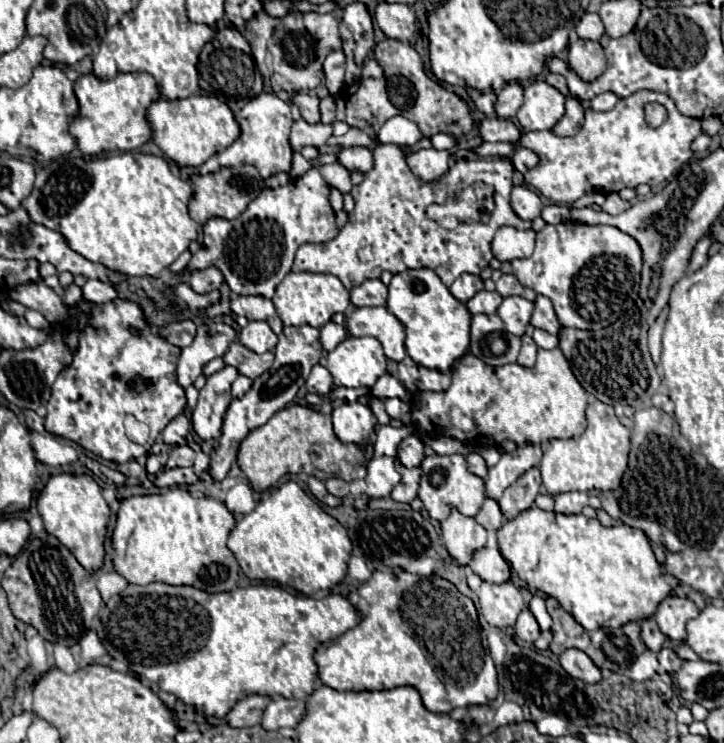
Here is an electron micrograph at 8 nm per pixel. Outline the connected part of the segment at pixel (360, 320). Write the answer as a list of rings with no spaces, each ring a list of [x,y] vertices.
[[[355,308],[347,318],[347,330],[351,336],[377,338],[389,360],[401,362],[407,356],[403,324],[387,308]]]

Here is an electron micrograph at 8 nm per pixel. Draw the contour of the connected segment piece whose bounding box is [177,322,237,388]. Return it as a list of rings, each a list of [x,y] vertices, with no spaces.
[[[209,322],[197,326],[197,336],[191,346],[181,350],[177,362],[177,380],[183,388],[191,386],[203,372],[205,364],[217,356],[223,356],[229,346],[237,340],[233,326],[225,322]]]

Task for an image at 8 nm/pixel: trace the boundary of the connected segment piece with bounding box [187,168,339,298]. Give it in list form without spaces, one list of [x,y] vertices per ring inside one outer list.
[[[311,168],[301,178],[291,180],[287,186],[265,188],[247,210],[235,218],[211,218],[203,226],[203,248],[199,248],[187,264],[189,272],[215,266],[223,272],[229,288],[239,296],[265,296],[273,298],[277,284],[289,274],[295,252],[307,242],[329,242],[339,234],[335,226],[335,212],[329,204],[329,184],[321,174]]]

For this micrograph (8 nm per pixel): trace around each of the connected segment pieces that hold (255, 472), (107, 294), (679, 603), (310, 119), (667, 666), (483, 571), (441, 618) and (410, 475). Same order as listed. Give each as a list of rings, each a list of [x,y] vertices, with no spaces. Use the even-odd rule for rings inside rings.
[[[293,404],[279,410],[265,426],[259,426],[253,432],[249,432],[249,436],[239,446],[239,466],[249,478],[255,492],[263,492],[275,486],[283,476],[297,474],[301,472],[301,468],[305,474],[313,474],[321,482],[325,482],[327,478],[343,478],[345,482],[353,482],[365,476],[365,464],[367,464],[367,458],[365,458],[365,452],[359,450],[359,446],[345,444],[345,442],[339,442],[339,438],[335,438],[331,416],[323,416],[321,412],[301,404]]]
[[[87,280],[81,290],[83,290],[83,298],[95,304],[111,302],[117,298],[117,290],[111,284],[105,284],[101,280]]]
[[[667,596],[659,604],[659,608],[657,608],[657,612],[653,616],[657,620],[659,630],[667,638],[671,638],[673,642],[681,642],[687,636],[685,634],[687,620],[695,618],[697,614],[699,614],[699,610],[697,610],[697,606],[691,600],[679,598],[679,596]]]
[[[297,92],[293,96],[293,104],[299,106],[301,118],[307,124],[317,124],[319,122],[319,98],[317,96],[311,96],[311,94],[305,94],[305,92]]]
[[[663,648],[661,652],[657,652],[657,660],[659,660],[661,672],[667,672],[667,674],[675,674],[683,662],[671,648]]]
[[[485,546],[479,552],[475,552],[473,562],[469,566],[477,576],[481,576],[485,582],[491,584],[507,582],[511,578],[511,568],[501,556],[497,546]]]
[[[377,570],[371,574],[371,578],[367,582],[363,582],[357,588],[357,594],[359,594],[359,602],[355,604],[355,608],[361,614],[361,622],[355,628],[347,630],[343,636],[319,644],[315,650],[317,676],[323,684],[327,684],[335,690],[341,690],[341,692],[415,686],[421,692],[425,708],[431,712],[437,712],[437,714],[447,714],[447,712],[451,712],[451,708],[459,708],[459,706],[489,704],[491,700],[495,700],[497,672],[495,672],[491,656],[485,652],[485,648],[479,642],[479,622],[477,622],[475,604],[471,598],[459,594],[451,582],[443,580],[441,576],[421,578],[421,576],[409,574],[405,570],[399,570],[399,572],[391,572],[391,570],[379,572]],[[421,642],[425,644],[427,652],[437,662],[437,668],[441,668],[441,670],[434,671],[435,668],[426,658]],[[481,654],[487,660],[485,666],[481,666],[481,662],[475,662],[481,658]]]
[[[395,462],[395,468],[401,474],[401,482],[393,488],[391,498],[397,502],[413,502],[417,498],[421,468],[405,468],[401,462]]]

